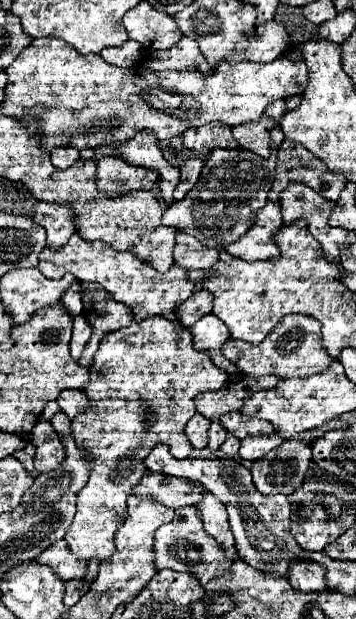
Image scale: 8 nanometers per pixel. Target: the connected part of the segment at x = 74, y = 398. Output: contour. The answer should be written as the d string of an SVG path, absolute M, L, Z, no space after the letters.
M62 390L62 394L58 396L58 406L70 418L74 418L76 414L84 412L90 406L90 400L86 398L86 394L82 390Z

